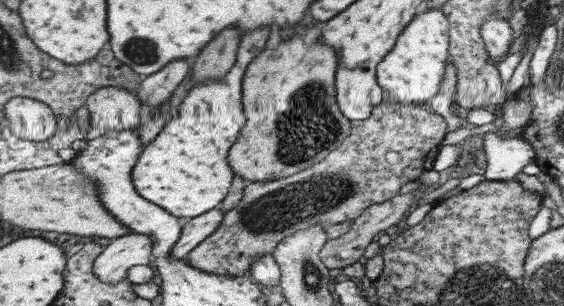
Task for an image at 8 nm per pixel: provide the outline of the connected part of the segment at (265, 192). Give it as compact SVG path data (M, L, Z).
M390 104L373 108L368 119L353 120L350 127L350 137L340 148L330 152L322 162L314 164L303 172L288 178L280 178L270 182L247 183L243 199L235 209L225 214L220 228L199 244L186 260L194 268L236 278L244 272L251 272L253 262L262 255L272 255L280 240L292 236L298 231L306 230L315 224L338 224L356 219L368 207L385 203L397 196L397 191L406 182L418 180L418 177L434 164L440 142L445 138L447 126L445 120L426 106L414 104Z

